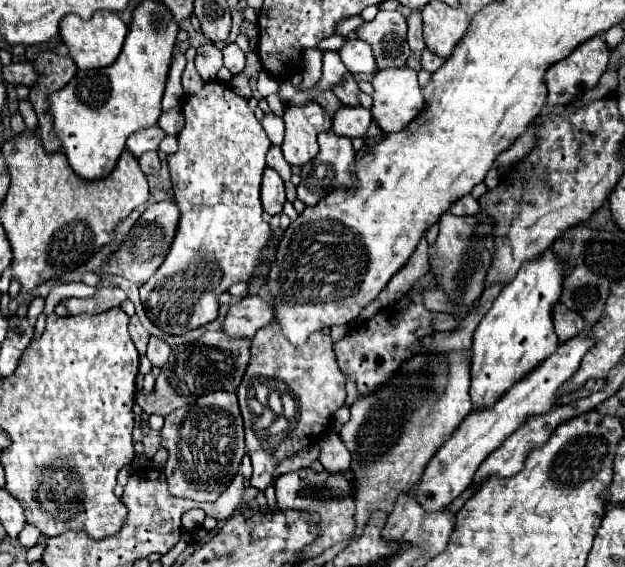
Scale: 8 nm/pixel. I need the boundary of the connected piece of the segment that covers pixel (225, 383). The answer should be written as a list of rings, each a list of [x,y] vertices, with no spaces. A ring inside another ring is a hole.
[[[207,331],[197,341],[175,347],[169,355],[169,361],[161,367],[161,373],[155,379],[155,389],[151,393],[145,393],[141,389],[137,393],[137,405],[149,415],[155,413],[165,417],[181,405],[195,403],[197,397],[211,391],[235,391],[243,379],[243,371],[247,369],[249,345],[249,339],[227,339],[227,335],[223,335],[221,331]]]

